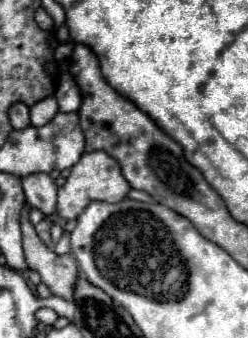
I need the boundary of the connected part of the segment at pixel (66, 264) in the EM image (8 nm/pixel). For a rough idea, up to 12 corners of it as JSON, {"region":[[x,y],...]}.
{"region":[[21,209],[29,269],[53,295],[71,299],[79,267],[71,255],[53,253]]}

